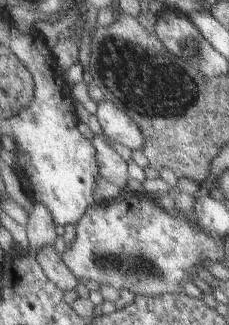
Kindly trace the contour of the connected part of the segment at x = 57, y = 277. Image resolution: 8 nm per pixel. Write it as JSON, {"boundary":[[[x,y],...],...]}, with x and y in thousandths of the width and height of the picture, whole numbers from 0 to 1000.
{"boundary":[[[231,748],[188,754],[157,775],[157,794],[179,809],[188,831],[201,831],[214,855],[275,892],[319,892],[345,874],[332,843],[306,834],[306,825],[271,797],[271,782],[240,769]]]}

